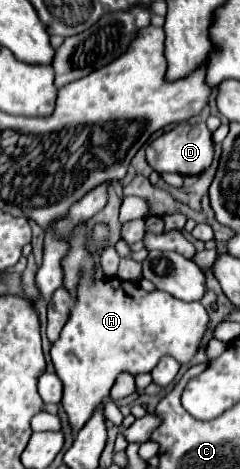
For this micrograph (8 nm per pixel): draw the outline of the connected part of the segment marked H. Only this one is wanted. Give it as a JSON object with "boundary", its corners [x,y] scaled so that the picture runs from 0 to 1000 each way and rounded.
{"boundary":[[[396,478],[379,490],[379,512],[404,525],[396,537],[379,537],[396,571],[388,571],[388,597],[371,601],[363,588],[338,588],[321,614],[304,618],[304,657],[288,670],[279,691],[263,695],[246,721],[213,738],[213,768],[229,776],[229,793],[246,810],[263,814],[263,870],[288,883],[288,900],[304,908],[304,921],[321,921],[379,883],[421,866],[421,857],[454,844],[479,810],[496,797],[529,793],[554,806],[604,793],[629,793],[654,772],[679,759],[729,763],[754,780],[779,780],[804,759],[846,742],[846,721],[871,695],[871,661],[846,657],[838,644],[754,644],[721,635],[696,623],[613,623],[554,597],[504,597],[488,588],[438,588],[421,571],[421,542],[454,520],[454,482],[446,478]]]}

